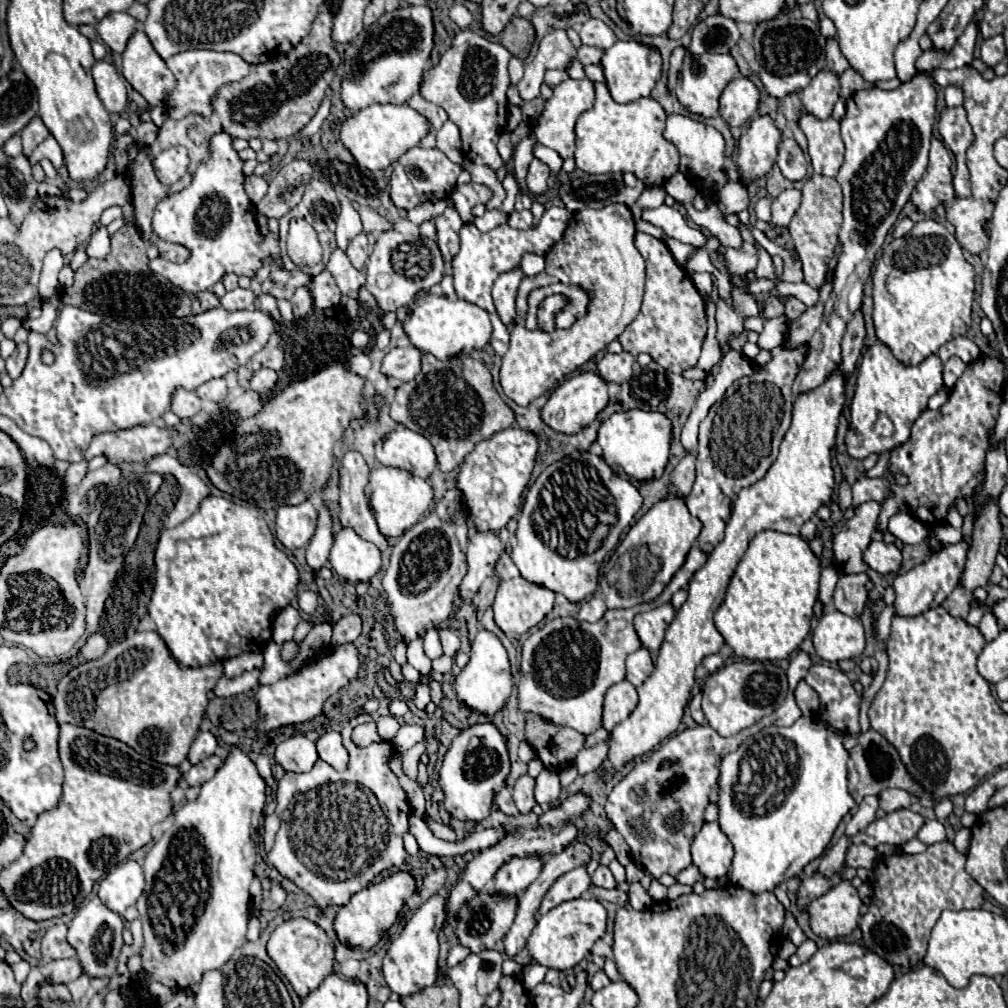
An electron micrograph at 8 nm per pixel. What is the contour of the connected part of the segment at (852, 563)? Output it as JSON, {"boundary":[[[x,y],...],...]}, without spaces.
{"boundary":[[[874,501],[856,507],[854,517],[842,525],[832,539],[836,567],[842,575],[856,575],[866,571],[864,551],[872,541],[872,531],[878,525],[880,505]]]}

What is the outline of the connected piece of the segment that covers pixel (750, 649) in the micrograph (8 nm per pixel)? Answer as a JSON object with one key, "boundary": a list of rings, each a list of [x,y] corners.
{"boundary":[[[778,531],[758,533],[738,563],[738,569],[728,585],[726,599],[714,615],[716,629],[742,659],[788,659],[810,633],[820,571],[820,561],[810,551],[806,539]]]}

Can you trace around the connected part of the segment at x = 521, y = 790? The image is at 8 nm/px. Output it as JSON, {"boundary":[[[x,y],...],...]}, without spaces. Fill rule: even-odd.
{"boundary":[[[522,775],[522,777],[516,781],[514,789],[512,789],[514,803],[516,803],[516,807],[518,807],[518,811],[520,811],[522,815],[532,813],[532,807],[536,805],[536,801],[534,801],[534,785],[536,785],[536,781],[534,781],[532,777]]]}

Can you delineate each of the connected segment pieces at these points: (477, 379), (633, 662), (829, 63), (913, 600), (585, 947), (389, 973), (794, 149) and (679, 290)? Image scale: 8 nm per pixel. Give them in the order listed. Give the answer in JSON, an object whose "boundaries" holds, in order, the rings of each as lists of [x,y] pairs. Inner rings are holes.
{"boundaries":[[[[424,353],[420,375],[396,389],[390,415],[394,421],[424,435],[434,445],[438,467],[446,473],[462,465],[464,457],[478,441],[512,427],[516,421],[514,411],[494,389],[492,375],[482,361],[468,355],[456,355],[448,361],[440,361],[428,353]]],[[[640,647],[632,655],[628,655],[628,659],[626,659],[626,679],[632,685],[640,687],[650,677],[652,671],[654,671],[654,665],[652,665],[650,653],[644,647]]],[[[834,39],[834,41],[828,41],[828,45],[826,45],[826,69],[832,71],[832,73],[836,73],[838,77],[840,77],[846,69],[850,69],[848,61],[846,61],[844,55],[840,53],[840,47],[838,47],[838,41],[836,41],[836,39]]],[[[960,541],[958,545],[944,545],[940,551],[934,551],[926,563],[910,569],[908,573],[900,573],[894,579],[894,611],[900,617],[916,617],[932,607],[940,607],[942,601],[952,593],[956,583],[960,581],[960,575],[964,573],[966,563],[966,551],[968,545]]],[[[580,897],[550,909],[546,915],[540,915],[532,935],[528,937],[526,949],[532,955],[532,959],[538,961],[540,965],[556,971],[568,971],[588,955],[596,939],[600,939],[604,933],[606,933],[606,909],[596,899]]],[[[432,895],[422,907],[418,907],[412,919],[402,929],[400,937],[394,939],[388,947],[384,957],[384,979],[388,987],[402,995],[412,995],[424,987],[436,983],[438,971],[438,933],[442,931],[446,913],[444,913],[444,899],[440,895]]],[[[794,137],[782,139],[778,147],[778,167],[788,181],[802,181],[806,177],[806,159]]],[[[646,233],[636,235],[636,249],[646,261],[646,289],[638,317],[618,337],[624,351],[632,355],[648,353],[658,365],[672,373],[684,373],[698,365],[700,349],[706,337],[704,301],[686,269],[678,267],[666,243]]]]}

